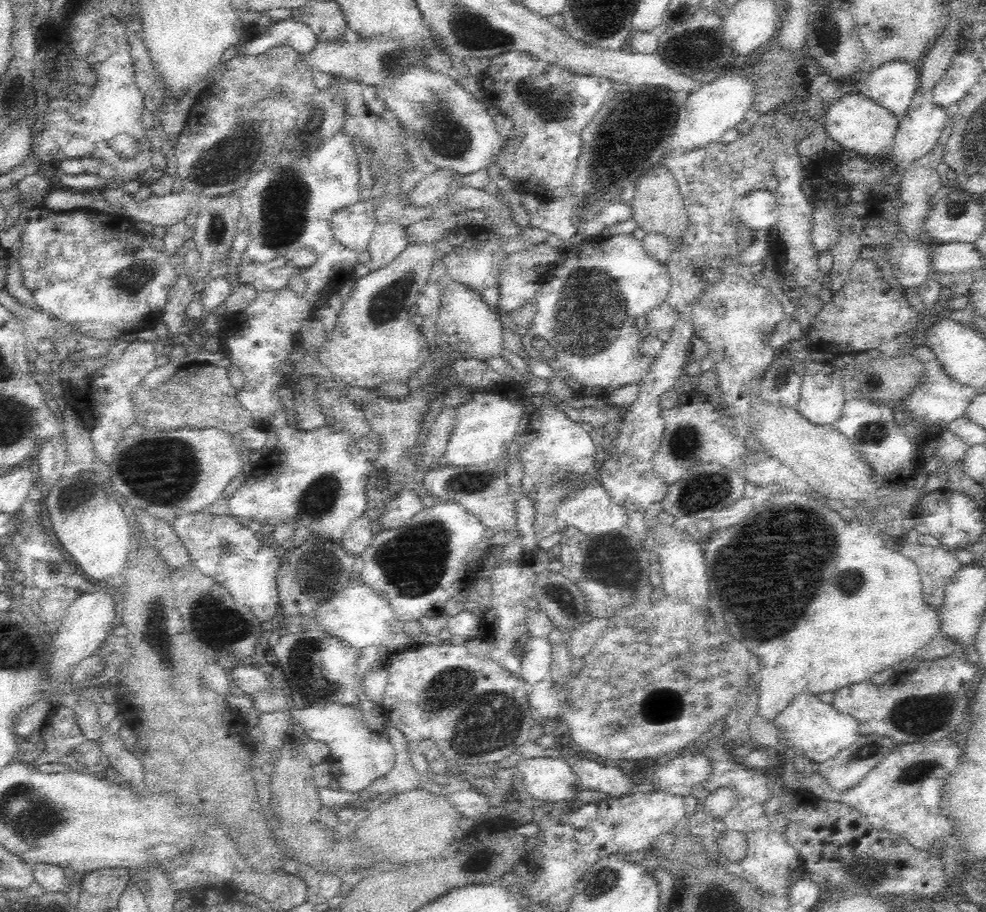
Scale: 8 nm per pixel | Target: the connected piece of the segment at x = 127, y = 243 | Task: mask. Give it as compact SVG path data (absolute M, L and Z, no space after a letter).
M39 205L19 215L17 227L21 238L17 248L22 278L36 300L36 308L64 321L79 336L104 340L153 329L161 322L161 312L169 297L167 294L179 276L200 276L202 255L193 239L184 242L174 253L164 249L158 252L150 248L146 233L138 230L135 222L126 218L121 210L102 214L92 207L86 207L84 210L71 209L56 214L46 212L50 212L50 209Z

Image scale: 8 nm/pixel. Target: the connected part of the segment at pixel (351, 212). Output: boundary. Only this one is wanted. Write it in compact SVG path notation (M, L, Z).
M375 199L356 201L350 206L337 210L332 215L333 236L349 251L357 255L368 251L369 242L377 220L374 210Z

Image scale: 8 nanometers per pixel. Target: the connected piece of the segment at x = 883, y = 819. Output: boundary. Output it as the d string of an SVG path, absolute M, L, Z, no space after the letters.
M950 740L895 745L878 764L858 783L848 790L834 790L816 770L811 776L799 775L800 784L817 797L832 802L842 802L856 808L877 829L894 832L916 848L931 850L934 840L952 835L952 822L942 814L942 788L948 776L958 768L962 750Z

